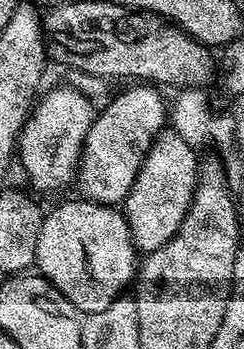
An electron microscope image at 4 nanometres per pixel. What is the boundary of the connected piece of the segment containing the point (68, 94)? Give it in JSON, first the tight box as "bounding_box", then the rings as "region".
{"bounding_box":[18,85,94,193],"region":[[[64,85],[61,89],[52,89],[44,98],[33,104],[27,121],[20,128],[18,138],[18,157],[20,153],[20,165],[30,180],[36,181],[36,189],[40,193],[56,193],[69,184],[75,182],[77,172],[80,168],[80,153],[84,149],[84,140],[90,131],[94,120],[93,102],[90,97],[79,91],[76,87]]]}

